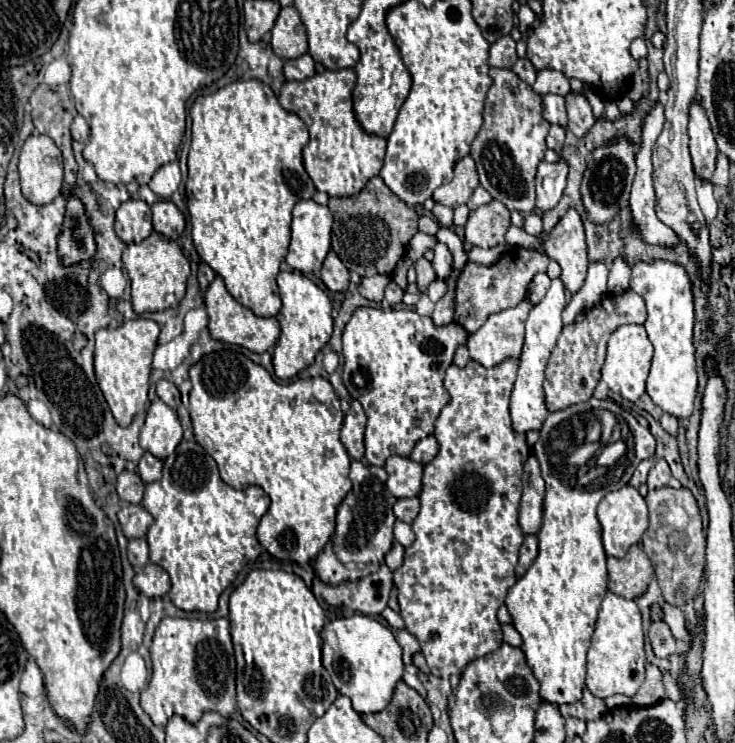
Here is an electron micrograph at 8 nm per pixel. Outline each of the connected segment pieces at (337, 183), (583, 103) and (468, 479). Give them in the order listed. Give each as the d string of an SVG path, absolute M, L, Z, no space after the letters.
M352 68L326 70L302 82L286 82L278 94L280 104L298 114L310 130L310 142L304 146L304 168L310 174L316 190L328 196L354 196L366 182L378 176L384 164L386 140L368 134L358 124L352 110L352 90L356 74Z
M566 94L566 110L568 110L568 130L582 138L594 126L594 116L588 100L582 94Z
M506 358L494 368L484 368L468 360L464 368L452 364L446 370L444 386L452 400L436 420L434 436L438 440L438 454L424 466L422 490L418 494L420 512L412 522L416 540L406 548L402 566L394 570L406 630L418 638L430 672L440 678L460 674L460 668L464 668L472 656L486 656L502 644L502 626L496 612L504 604L508 588L516 582L514 566L524 540L518 526L522 462L526 462L530 454L526 436L516 432L510 420L510 392L516 370L516 358Z

